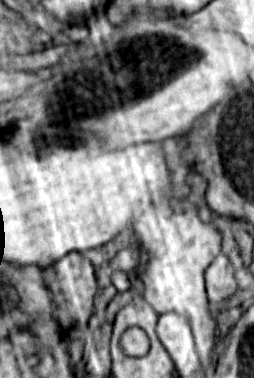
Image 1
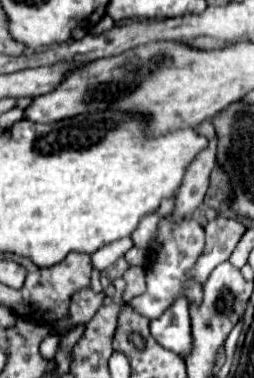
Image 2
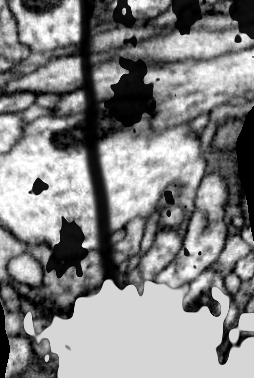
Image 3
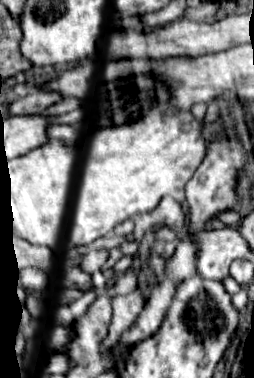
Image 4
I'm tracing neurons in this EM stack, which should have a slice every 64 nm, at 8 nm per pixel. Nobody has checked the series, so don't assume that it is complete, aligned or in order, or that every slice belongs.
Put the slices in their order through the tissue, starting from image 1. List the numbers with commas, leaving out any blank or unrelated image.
1, 2, 3, 4

